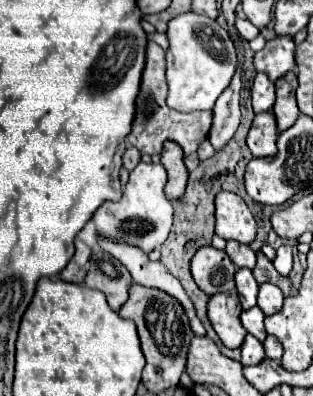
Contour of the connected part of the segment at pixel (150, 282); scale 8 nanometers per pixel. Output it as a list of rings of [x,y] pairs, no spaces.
[[[100,238],[100,246],[104,250],[108,250],[116,260],[120,260],[128,272],[132,274],[132,280],[136,284],[146,284],[146,286],[152,286],[152,288],[160,288],[164,292],[168,292],[170,296],[176,296],[176,300],[180,300],[188,312],[188,318],[190,318],[190,326],[194,330],[196,336],[204,336],[206,330],[202,326],[202,322],[196,318],[194,314],[194,308],[192,308],[192,302],[190,298],[186,296],[182,284],[160,264],[160,262],[150,262],[146,258],[146,254],[136,248],[136,246],[130,246],[130,244],[122,244],[122,242],[110,242],[110,240],[104,240]]]

